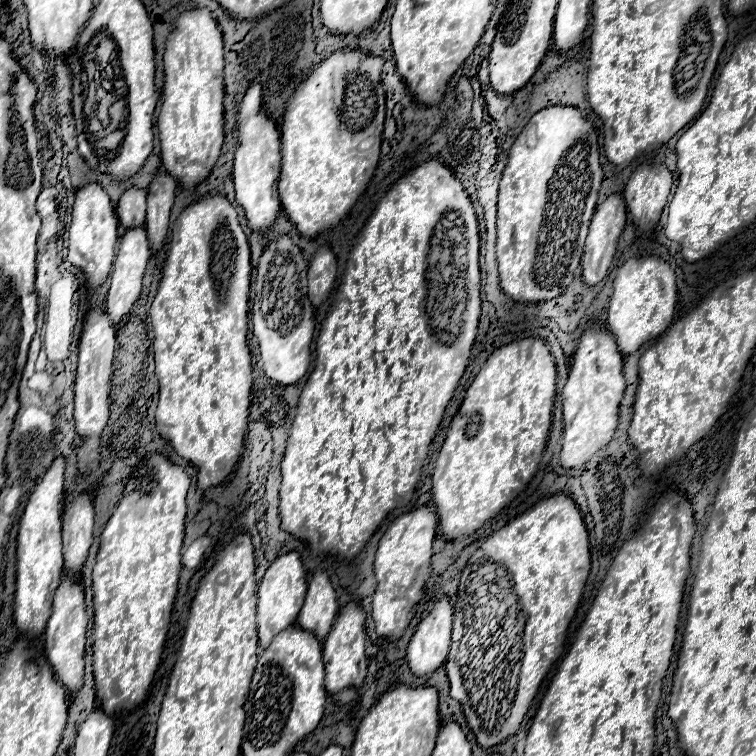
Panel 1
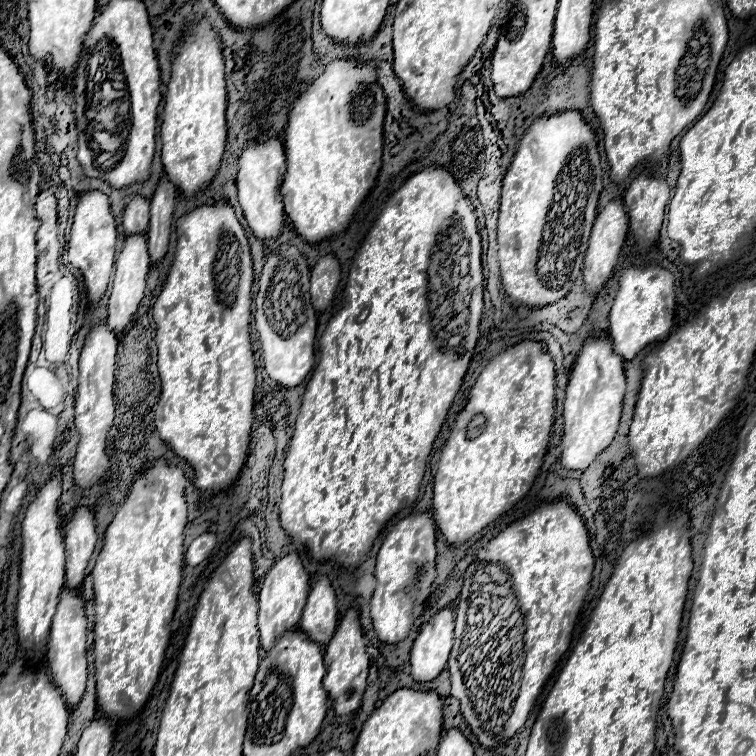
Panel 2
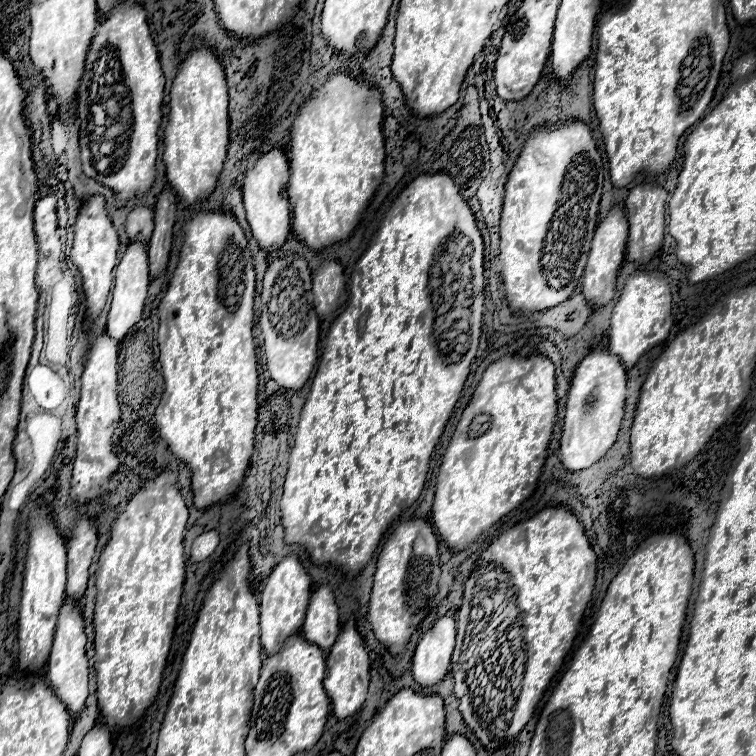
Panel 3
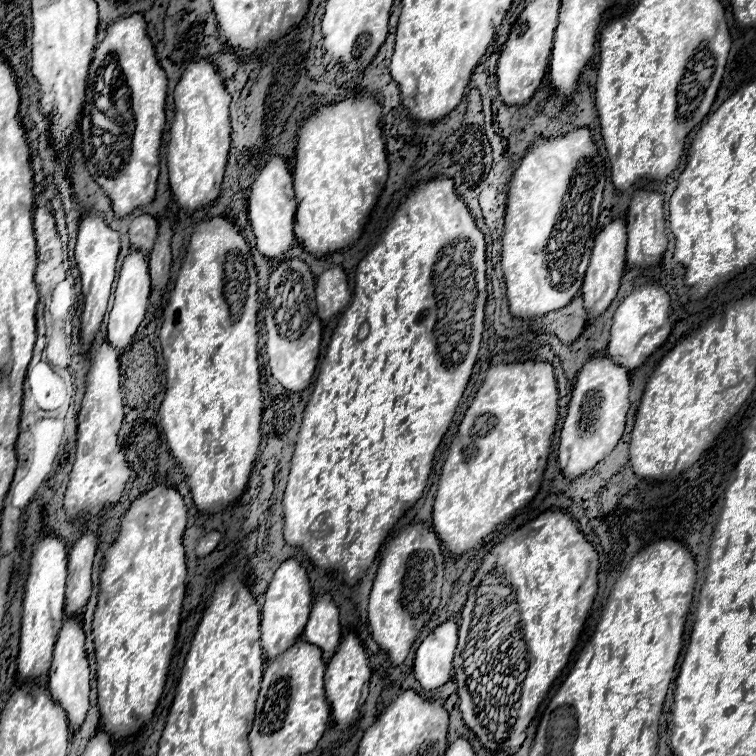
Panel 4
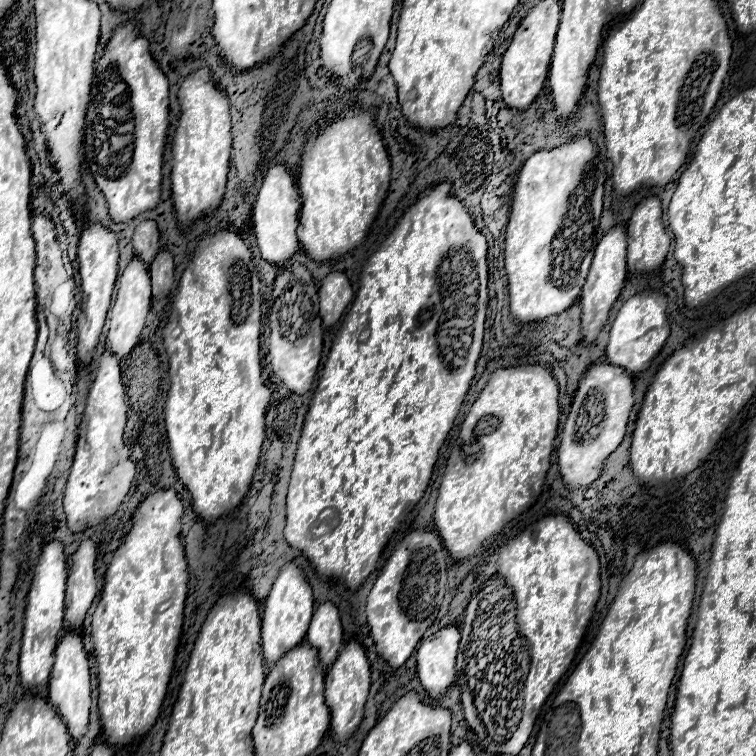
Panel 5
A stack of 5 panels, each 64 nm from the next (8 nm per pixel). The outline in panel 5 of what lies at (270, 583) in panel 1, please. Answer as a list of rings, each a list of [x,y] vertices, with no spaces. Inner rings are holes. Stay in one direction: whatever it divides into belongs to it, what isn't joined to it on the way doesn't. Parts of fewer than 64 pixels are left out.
[[[286,564],[276,582],[272,584],[272,590],[264,602],[264,616],[262,616],[262,650],[268,666],[274,666],[286,650],[292,650],[298,642],[304,640],[306,636],[306,626],[310,626],[310,618],[314,612],[314,596],[312,588],[306,582],[304,572],[294,564]]]

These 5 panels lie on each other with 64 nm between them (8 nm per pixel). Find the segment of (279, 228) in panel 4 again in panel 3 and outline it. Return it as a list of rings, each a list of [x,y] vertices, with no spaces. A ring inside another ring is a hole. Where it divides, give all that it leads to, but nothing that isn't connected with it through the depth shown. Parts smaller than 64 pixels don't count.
[[[272,148],[270,152],[264,152],[264,154],[250,152],[246,156],[242,202],[246,208],[246,220],[252,228],[252,234],[258,240],[260,248],[266,252],[280,248],[286,242],[286,236],[290,234],[290,208],[288,208],[288,196],[286,196],[288,176],[290,176],[288,158],[280,148]]]

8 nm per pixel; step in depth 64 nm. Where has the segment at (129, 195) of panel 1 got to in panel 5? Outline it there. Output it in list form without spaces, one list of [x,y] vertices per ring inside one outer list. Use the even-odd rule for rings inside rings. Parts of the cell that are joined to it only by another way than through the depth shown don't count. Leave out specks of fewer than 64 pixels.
[[[142,220],[134,228],[132,244],[134,244],[136,256],[142,258],[146,262],[146,266],[150,266],[150,262],[154,260],[154,254],[160,248],[160,232],[158,232],[156,222],[154,220]]]

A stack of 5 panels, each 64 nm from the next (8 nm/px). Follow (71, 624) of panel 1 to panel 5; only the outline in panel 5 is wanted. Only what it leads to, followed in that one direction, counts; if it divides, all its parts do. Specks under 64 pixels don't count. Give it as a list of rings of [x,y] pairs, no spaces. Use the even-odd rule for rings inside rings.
[[[66,628],[54,650],[54,658],[56,662],[48,682],[48,700],[58,710],[58,714],[62,714],[72,740],[78,740],[84,736],[88,728],[88,714],[90,714],[90,668],[82,644],[82,634],[78,630]]]

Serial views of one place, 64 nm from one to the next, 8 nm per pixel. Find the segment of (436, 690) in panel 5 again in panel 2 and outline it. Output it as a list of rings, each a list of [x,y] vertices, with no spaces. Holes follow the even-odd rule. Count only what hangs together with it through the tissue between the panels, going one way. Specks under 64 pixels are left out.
[[[442,608],[420,626],[420,632],[412,644],[410,666],[414,680],[418,682],[434,680],[448,666],[452,644],[454,644],[454,612],[450,608]]]

